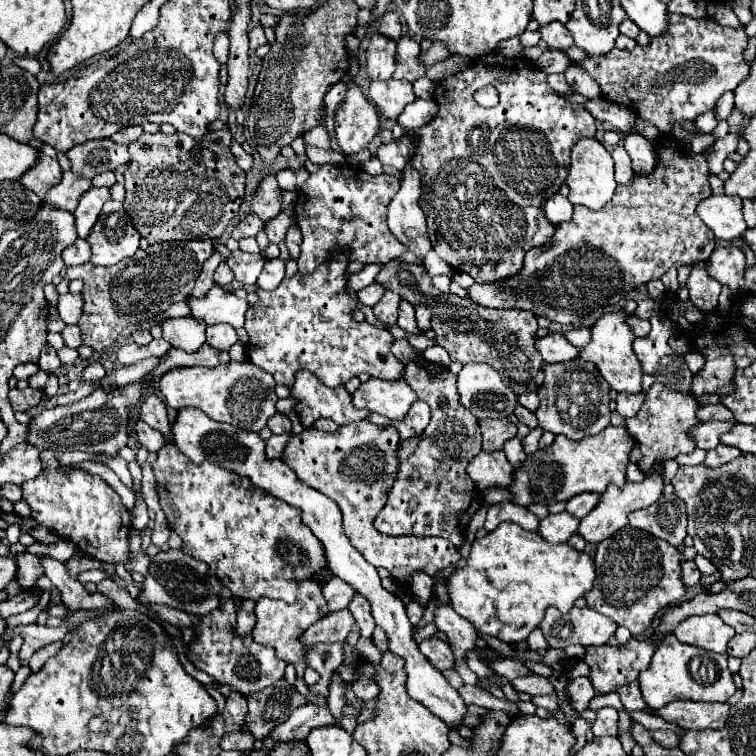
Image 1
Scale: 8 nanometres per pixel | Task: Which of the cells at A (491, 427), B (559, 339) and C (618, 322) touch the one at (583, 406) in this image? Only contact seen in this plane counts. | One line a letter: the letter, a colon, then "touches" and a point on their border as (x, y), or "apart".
A: apart
B: touches (562, 361)
C: touches (598, 370)

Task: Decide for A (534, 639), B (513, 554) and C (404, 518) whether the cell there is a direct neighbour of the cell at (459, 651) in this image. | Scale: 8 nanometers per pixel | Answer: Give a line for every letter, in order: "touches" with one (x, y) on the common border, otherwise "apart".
A: apart
B: touches (465, 618)
C: apart

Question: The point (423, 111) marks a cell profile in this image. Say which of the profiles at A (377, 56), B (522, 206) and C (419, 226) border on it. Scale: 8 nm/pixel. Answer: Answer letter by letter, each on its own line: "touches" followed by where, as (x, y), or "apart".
A: apart
B: touches (427, 122)
C: apart

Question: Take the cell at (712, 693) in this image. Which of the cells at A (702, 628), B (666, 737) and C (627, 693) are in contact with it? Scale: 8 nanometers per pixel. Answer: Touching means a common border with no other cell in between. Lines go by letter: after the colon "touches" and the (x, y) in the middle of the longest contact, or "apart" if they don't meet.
A: touches (696, 646)
B: apart
C: touches (641, 693)

